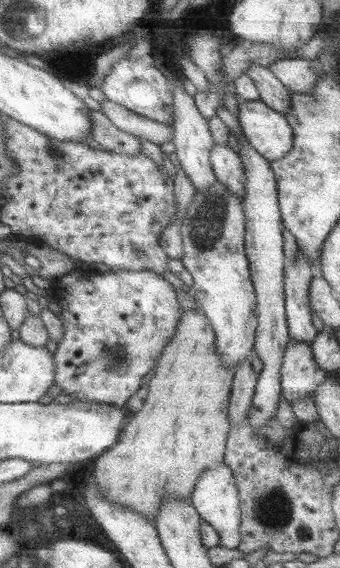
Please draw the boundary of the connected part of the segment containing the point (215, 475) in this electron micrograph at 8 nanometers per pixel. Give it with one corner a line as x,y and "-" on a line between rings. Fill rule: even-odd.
228,463
215,466
202,475
192,501
203,518
220,531
221,545
231,549
239,548
245,537
242,530
243,504
236,473

